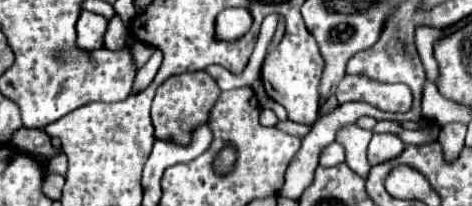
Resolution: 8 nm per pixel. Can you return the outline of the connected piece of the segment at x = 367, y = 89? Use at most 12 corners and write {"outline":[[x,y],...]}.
{"outline":[[345,75],[337,101],[367,101],[383,111],[407,111],[407,85],[381,85]]}

